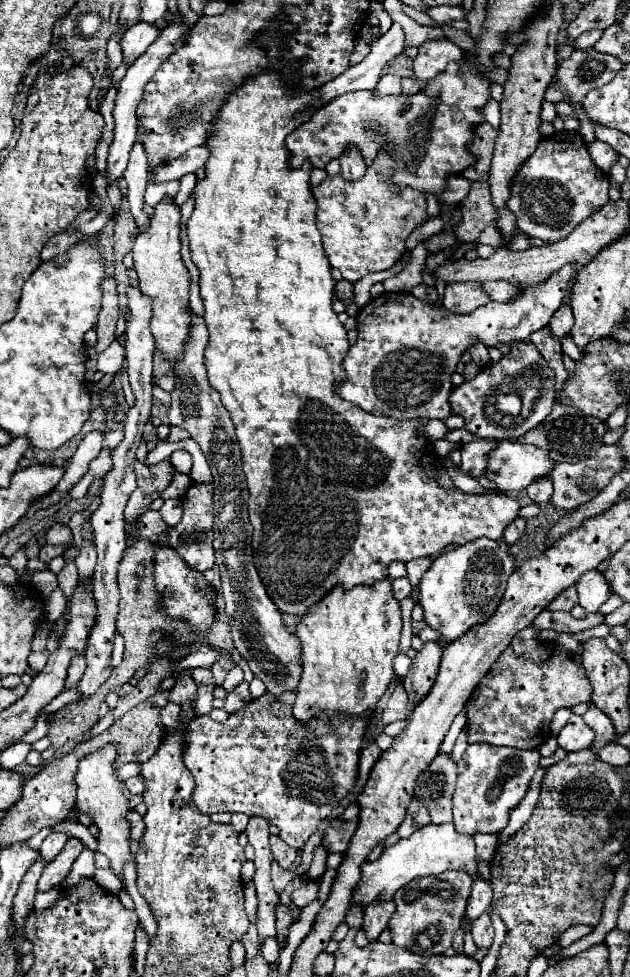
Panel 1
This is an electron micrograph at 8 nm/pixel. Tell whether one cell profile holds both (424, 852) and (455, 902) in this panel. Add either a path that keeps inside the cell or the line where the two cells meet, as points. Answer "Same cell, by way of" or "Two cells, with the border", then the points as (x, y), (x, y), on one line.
Two cells, with the border (392, 900), (393, 895), (401, 887), (404, 887), (417, 877), (438, 875), (448, 870), (463, 870), (469, 872), (474, 879)

